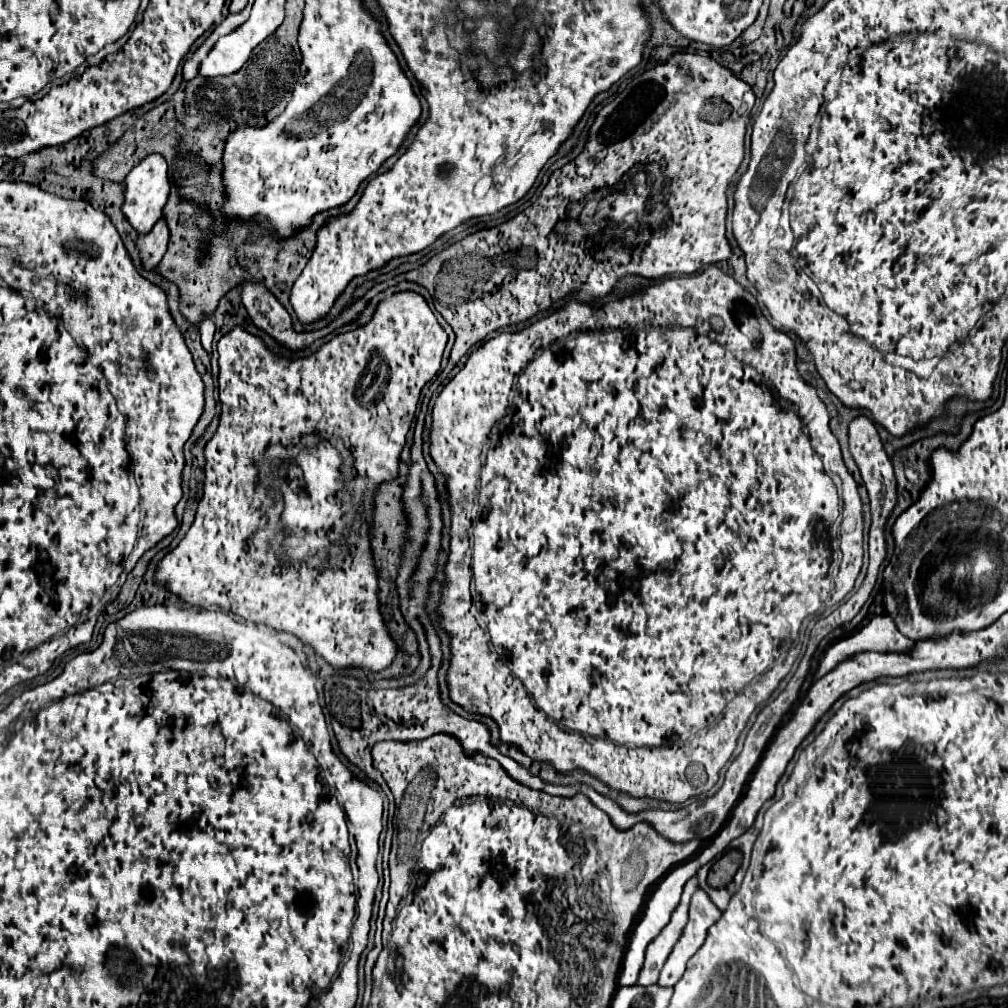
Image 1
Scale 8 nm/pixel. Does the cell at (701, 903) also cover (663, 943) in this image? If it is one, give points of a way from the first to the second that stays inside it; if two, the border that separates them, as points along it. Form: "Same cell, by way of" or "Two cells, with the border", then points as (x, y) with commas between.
Two cells, with the border (658, 982), (660, 972), (667, 962), (668, 956), (682, 935), (685, 925), (688, 923), (690, 900), (699, 888)

